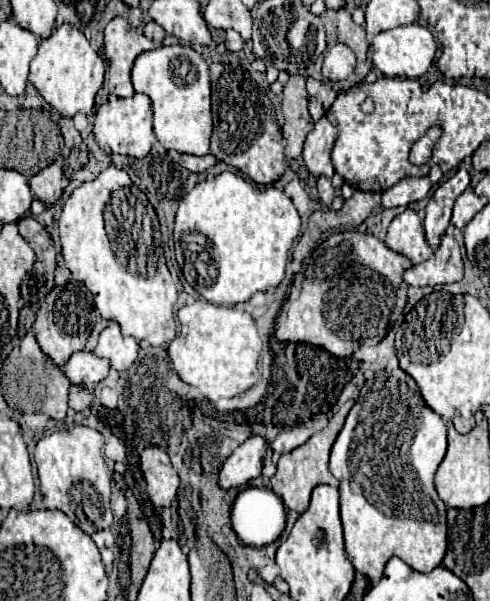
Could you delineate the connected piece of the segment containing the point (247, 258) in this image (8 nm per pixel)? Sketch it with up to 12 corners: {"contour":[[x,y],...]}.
{"contour":[[225,171],[179,203],[177,265],[209,303],[277,289],[301,217]]}

